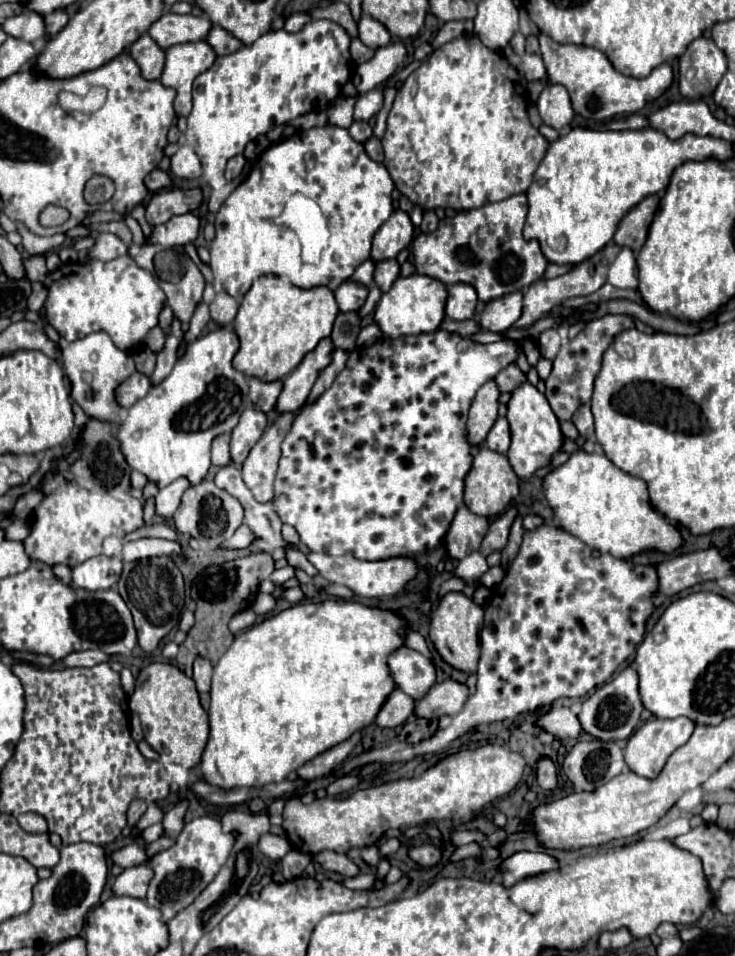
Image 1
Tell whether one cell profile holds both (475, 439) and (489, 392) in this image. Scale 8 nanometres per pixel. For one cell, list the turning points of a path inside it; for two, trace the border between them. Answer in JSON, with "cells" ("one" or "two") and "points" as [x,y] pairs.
{"cells":"one","points":[[480,415]]}

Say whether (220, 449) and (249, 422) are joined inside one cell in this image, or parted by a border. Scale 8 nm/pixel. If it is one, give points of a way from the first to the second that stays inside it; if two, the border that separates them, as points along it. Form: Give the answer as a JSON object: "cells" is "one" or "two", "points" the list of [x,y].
{"cells":"two","points":[[230,433],[229,446],[232,463]]}

